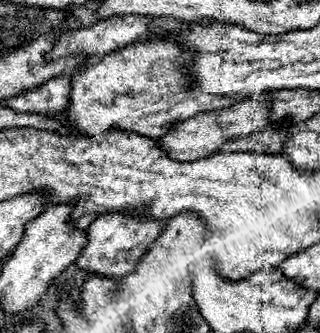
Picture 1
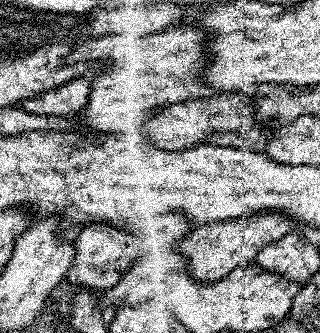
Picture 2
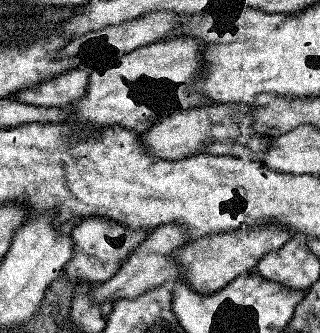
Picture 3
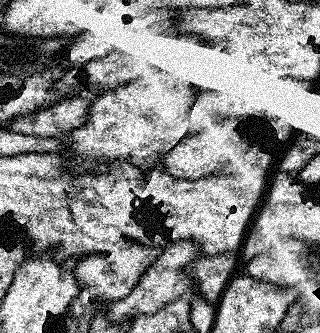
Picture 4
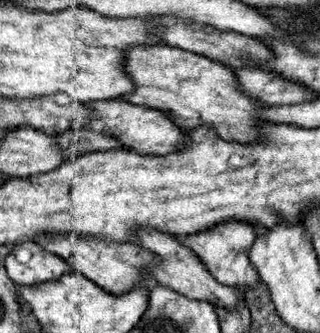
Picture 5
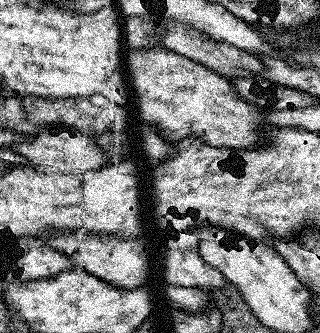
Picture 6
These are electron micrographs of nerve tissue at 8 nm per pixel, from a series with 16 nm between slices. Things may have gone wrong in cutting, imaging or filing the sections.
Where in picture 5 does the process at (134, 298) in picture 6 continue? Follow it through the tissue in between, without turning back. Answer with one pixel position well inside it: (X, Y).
(73, 307)

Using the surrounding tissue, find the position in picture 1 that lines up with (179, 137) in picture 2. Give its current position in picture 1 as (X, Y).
(190, 150)

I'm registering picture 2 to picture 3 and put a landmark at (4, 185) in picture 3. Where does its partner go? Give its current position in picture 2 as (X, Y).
(5, 194)

